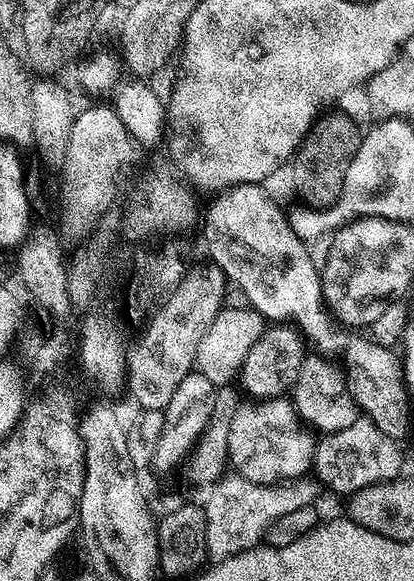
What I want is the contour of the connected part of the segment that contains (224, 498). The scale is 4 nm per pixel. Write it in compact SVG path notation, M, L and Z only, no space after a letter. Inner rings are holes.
M224 476L207 491L208 499L202 502L206 516L204 529L204 552L213 563L226 560L235 554L253 550L265 541L270 524L286 512L306 508L317 500L308 480L288 480L275 486L259 486L239 476Z

